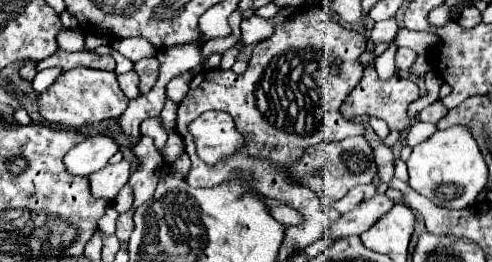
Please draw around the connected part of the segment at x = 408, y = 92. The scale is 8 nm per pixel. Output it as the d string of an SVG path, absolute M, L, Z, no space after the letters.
M369 64L369 66L365 68L365 74L363 74L361 82L355 86L355 90L353 90L353 92L347 96L347 100L343 102L341 112L343 112L345 118L355 118L355 116L363 116L363 114L367 114L367 116L377 116L377 118L381 118L381 120L387 122L387 126L389 126L391 132L393 132L393 130L405 132L405 130L411 126L411 124L407 124L407 122L409 122L409 118L407 118L407 106L409 106L413 100L417 100L419 96L421 96L421 90L419 90L419 86L417 86L411 78L393 76L389 82L381 82L381 80L377 78L377 72L375 72L373 64Z

